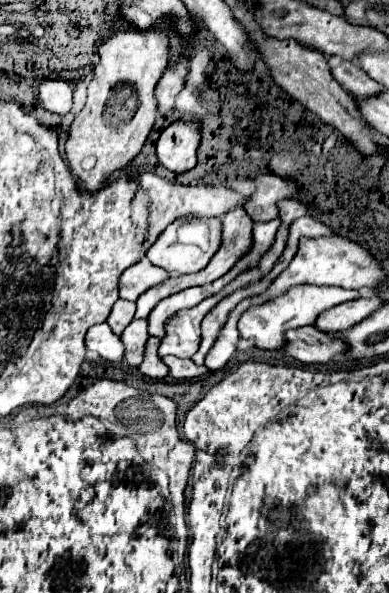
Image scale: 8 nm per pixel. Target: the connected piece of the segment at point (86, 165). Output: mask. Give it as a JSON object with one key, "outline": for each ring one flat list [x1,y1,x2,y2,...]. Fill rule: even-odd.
{"outline":[[132,25,120,27,108,39,100,41,100,61,94,65,88,101,70,125,70,137,66,141,66,159,82,189,90,193,98,191,116,169,126,167,142,151,156,119,154,89,168,67,168,51,168,33,158,25,146,31],[126,99,134,99,132,113,124,111]]}

